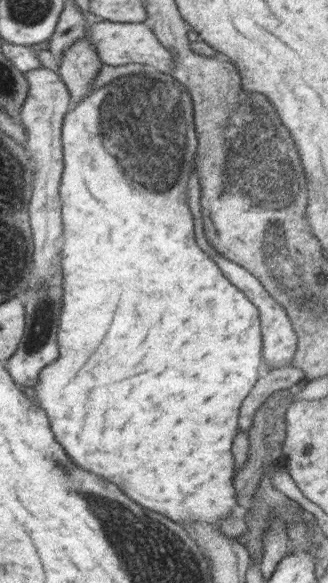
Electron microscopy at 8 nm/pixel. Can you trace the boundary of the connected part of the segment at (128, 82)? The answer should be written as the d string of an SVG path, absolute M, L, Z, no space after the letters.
M149 66L145 72L120 77L92 91L64 117L61 129L64 167L59 185L64 225L64 251L60 251L64 255L60 261L64 273L64 296L57 333L59 357L39 373L34 386L36 396L32 400L45 411L56 441L78 467L110 479L138 505L162 513L180 525L189 521L205 521L219 526L222 519L234 516L232 507L239 505L233 486L237 465L230 449L232 439L238 433L240 405L254 387L258 367L262 365L262 333L258 309L222 275L220 266L198 246L194 236L194 217L188 209L188 165L192 165L197 149L192 94L170 73L154 68Z

